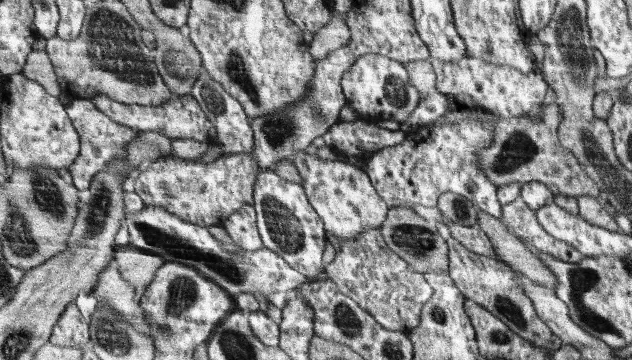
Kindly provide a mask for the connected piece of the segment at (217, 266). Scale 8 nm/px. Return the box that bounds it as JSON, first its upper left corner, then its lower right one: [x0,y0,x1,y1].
[125,204,309,296]

